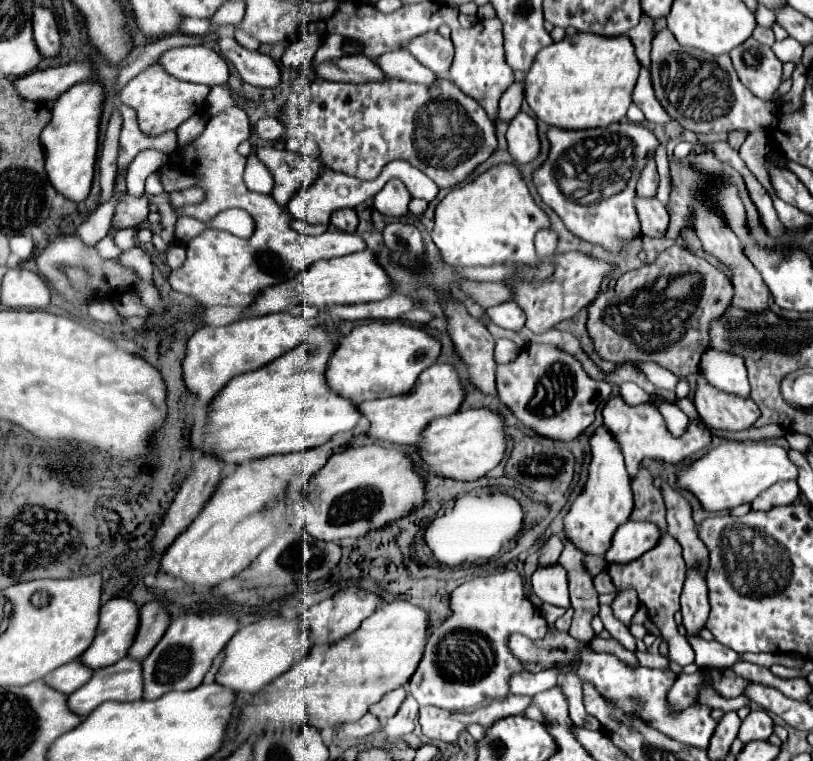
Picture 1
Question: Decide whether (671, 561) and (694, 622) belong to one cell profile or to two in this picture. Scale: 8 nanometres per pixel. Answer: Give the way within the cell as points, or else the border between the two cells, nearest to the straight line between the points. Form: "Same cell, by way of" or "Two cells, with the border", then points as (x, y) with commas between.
Two cells, with the border (681, 611), (680, 596), (686, 579), (687, 571), (689, 569)

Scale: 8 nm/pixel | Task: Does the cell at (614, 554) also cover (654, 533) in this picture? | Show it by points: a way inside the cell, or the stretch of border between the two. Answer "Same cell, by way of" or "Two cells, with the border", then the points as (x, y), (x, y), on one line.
Same cell, by way of (632, 529)

